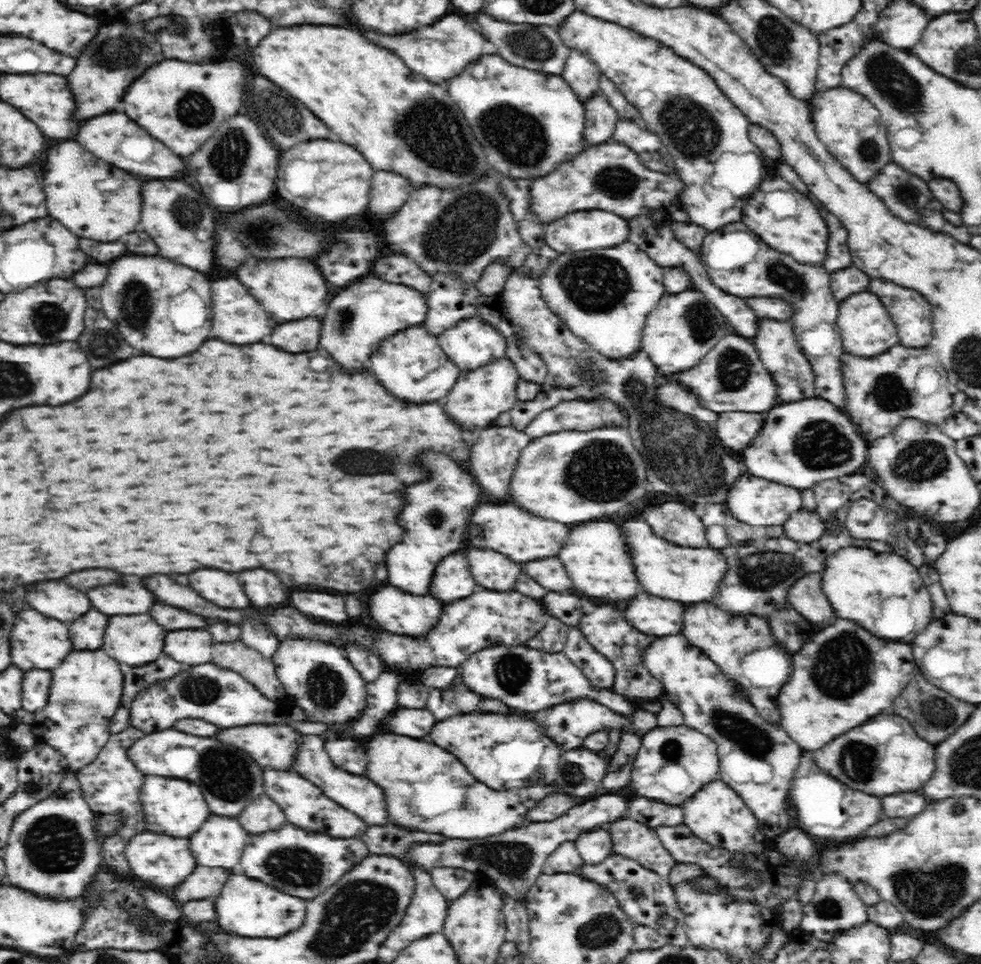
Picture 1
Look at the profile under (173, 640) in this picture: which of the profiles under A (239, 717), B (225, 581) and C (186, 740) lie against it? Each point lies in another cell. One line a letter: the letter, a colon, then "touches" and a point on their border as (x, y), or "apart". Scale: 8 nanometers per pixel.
A: touches (200, 664)
B: apart
C: apart

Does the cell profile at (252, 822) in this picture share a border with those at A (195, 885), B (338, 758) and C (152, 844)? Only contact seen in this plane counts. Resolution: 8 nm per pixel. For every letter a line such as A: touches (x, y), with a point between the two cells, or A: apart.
A: apart
B: apart
C: apart

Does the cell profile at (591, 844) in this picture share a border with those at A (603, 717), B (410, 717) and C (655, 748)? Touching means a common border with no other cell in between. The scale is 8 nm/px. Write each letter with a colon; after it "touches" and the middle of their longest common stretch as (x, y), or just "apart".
A: apart
B: apart
C: apart

